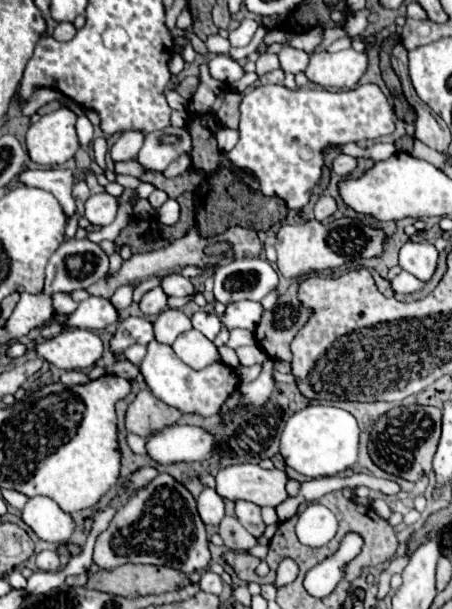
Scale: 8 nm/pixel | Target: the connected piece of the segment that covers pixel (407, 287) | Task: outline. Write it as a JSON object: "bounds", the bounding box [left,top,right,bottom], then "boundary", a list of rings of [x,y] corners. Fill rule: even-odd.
{"bounds":[391,270,423,294],"boundary":[[[401,270],[401,274],[397,274],[391,280],[391,284],[393,284],[393,290],[397,294],[411,294],[411,292],[417,292],[423,288],[423,282],[405,270]]]}

